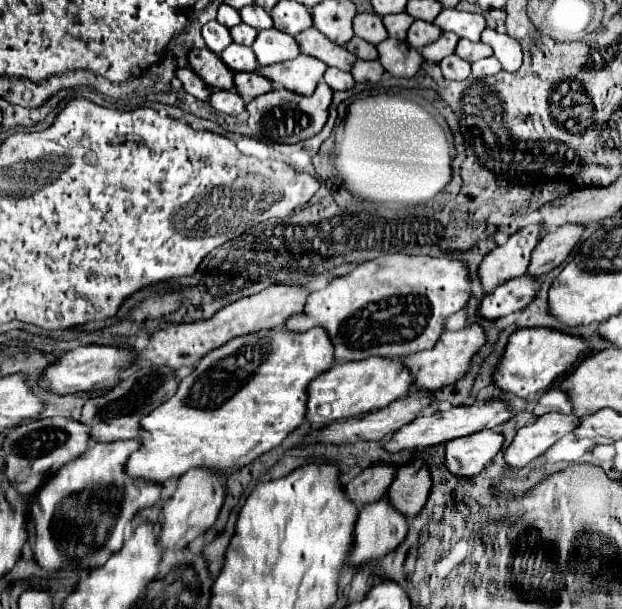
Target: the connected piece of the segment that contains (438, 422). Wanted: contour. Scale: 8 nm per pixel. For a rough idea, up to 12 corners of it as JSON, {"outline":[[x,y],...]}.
{"outline":[[500,400],[418,416],[386,452],[436,446],[494,428],[512,414]]}

